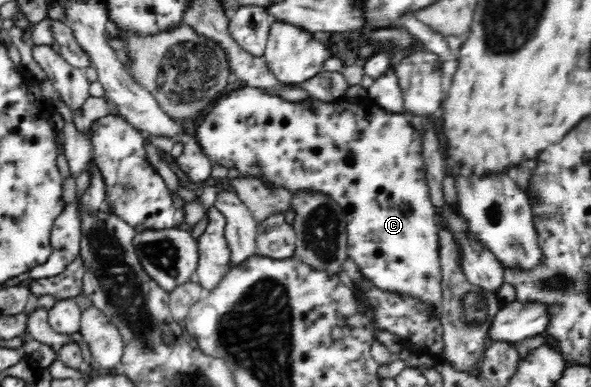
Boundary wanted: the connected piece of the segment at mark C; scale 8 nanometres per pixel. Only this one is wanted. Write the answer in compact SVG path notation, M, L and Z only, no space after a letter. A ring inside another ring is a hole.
M243 86L242 90L234 90L232 94L226 94L218 98L218 102L213 108L206 111L202 116L203 120L199 126L195 126L194 138L201 146L204 154L212 160L214 164L222 165L228 169L237 168L240 177L254 177L267 183L270 187L290 190L293 195L299 192L306 194L323 194L334 199L334 202L343 210L345 214L346 232L347 232L347 254L357 264L363 276L384 292L394 292L417 298L420 302L427 305L439 306L442 302L441 288L441 264L438 244L438 219L433 202L430 198L429 186L425 177L425 164L423 161L422 135L411 124L410 117L404 114L394 114L381 108L380 105L374 104L371 109L364 108L359 102L351 103L342 99L336 103L324 103L309 97L300 102L285 101L282 97L264 92L258 87Z

